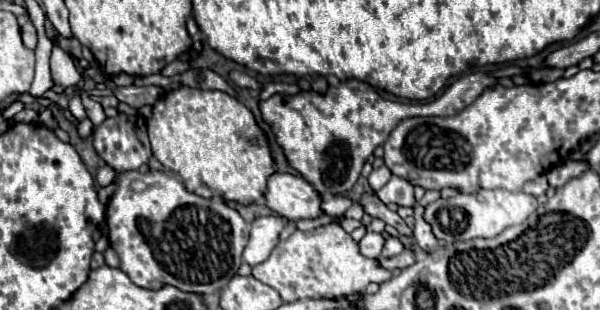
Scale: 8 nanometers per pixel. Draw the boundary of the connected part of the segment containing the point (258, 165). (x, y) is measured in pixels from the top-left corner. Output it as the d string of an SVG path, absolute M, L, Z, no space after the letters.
M181 86L162 94L152 106L148 136L152 152L162 166L178 172L186 188L204 198L222 196L240 204L256 202L264 194L268 176L276 172L268 140L252 112L220 90Z

